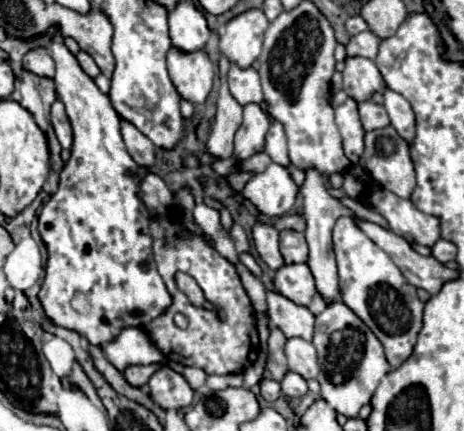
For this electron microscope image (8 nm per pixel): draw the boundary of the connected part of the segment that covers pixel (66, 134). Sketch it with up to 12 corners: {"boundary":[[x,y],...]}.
{"boundary":[[60,100],[52,104],[56,138],[62,148],[72,146],[72,128]]}

